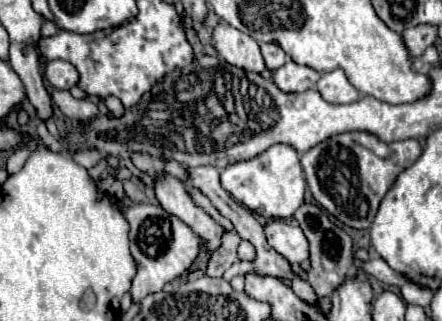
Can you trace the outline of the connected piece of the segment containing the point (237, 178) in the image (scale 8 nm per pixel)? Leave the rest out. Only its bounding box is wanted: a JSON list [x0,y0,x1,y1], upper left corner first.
[221,144,305,220]

